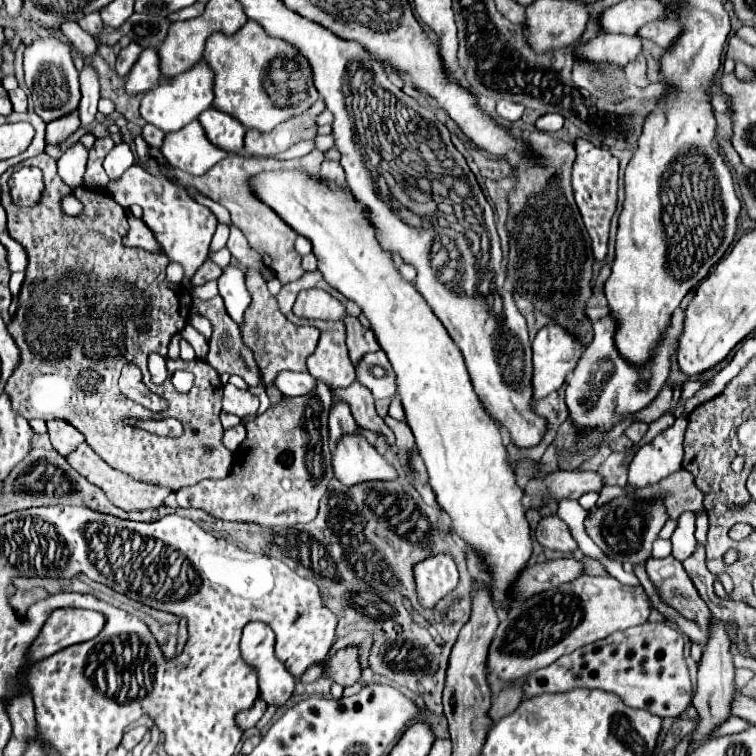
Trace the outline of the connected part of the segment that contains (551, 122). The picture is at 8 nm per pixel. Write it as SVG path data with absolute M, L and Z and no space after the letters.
M555 113L543 115L543 117L537 119L535 127L537 127L539 131L559 131L559 129L563 127L563 117L561 117L561 115L555 115Z

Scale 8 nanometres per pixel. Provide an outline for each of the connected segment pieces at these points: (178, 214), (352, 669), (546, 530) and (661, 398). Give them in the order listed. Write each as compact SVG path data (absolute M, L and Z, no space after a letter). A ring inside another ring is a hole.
M139 163L129 167L129 171L125 171L125 175L121 175L121 179L111 181L107 185L107 189L121 207L125 207L127 203L137 203L143 207L143 223L153 231L153 235L159 241L159 245L163 247L165 255L183 267L185 277L183 277L181 285L189 287L193 275L207 259L209 243L211 243L217 223L219 223L217 217L207 207L195 203L183 187L175 185L165 175L147 173Z
M349 645L339 649L335 655L329 655L325 663L313 663L305 675L301 675L301 683L313 683L323 675L329 675L333 683L341 687L349 687L361 681L361 663L359 663L359 645Z
M547 515L541 517L537 529L535 529L535 539L543 549L555 549L555 551L575 551L577 543L573 541L569 527L559 519L559 515Z
M667 383L667 385L661 389L661 393L659 393L645 409L633 413L631 417L633 417L635 421L643 421L643 423L651 423L651 421L659 419L659 417L661 417L663 413L667 413L667 411L675 411L675 415L681 417L681 415L683 415L683 407L673 407L671 395L673 395L673 387Z

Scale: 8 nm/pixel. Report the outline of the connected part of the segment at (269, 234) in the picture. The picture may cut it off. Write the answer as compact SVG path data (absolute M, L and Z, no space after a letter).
M313 149L303 159L291 159L291 161L279 161L279 159L251 159L249 155L227 155L221 163L217 163L209 173L203 177L193 177L185 171L171 169L171 173L177 177L177 183L183 187L195 187L199 193L207 195L209 199L221 203L231 213L231 223L243 231L249 245L263 255L265 265L277 275L281 283L289 283L293 279L299 279L303 275L301 267L301 255L295 251L295 239L297 233L291 231L291 227L279 219L279 215L273 213L271 207L265 207L257 195L253 195L253 189L249 187L249 179L261 171L283 171L283 169L301 169L307 175L319 175L319 167L323 163L323 153Z

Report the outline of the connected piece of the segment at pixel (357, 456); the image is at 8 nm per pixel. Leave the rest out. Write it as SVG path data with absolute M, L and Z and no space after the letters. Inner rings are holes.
M357 431L357 435L347 435L333 449L333 471L343 485L355 485L363 481L383 481L395 479L397 471L389 465L373 445Z

